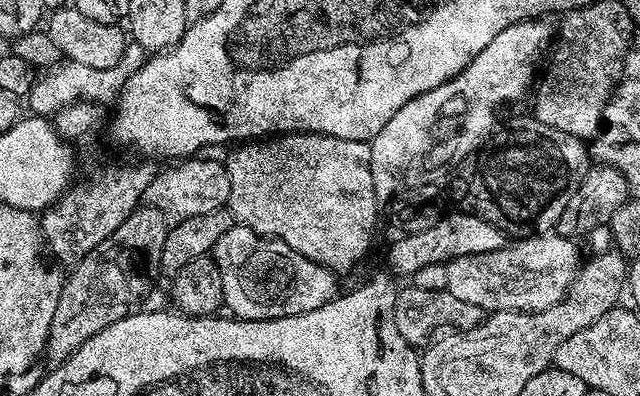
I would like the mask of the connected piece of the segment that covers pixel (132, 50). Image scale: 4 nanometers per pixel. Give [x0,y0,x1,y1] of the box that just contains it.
[27,44,143,116]

